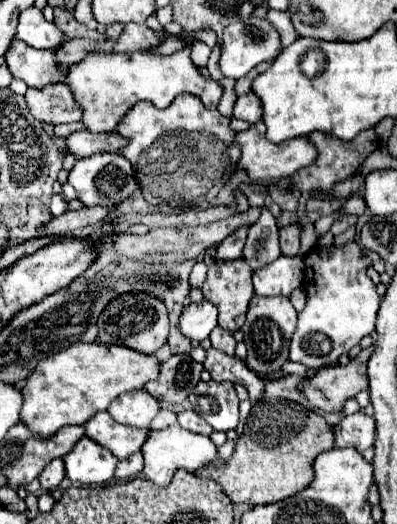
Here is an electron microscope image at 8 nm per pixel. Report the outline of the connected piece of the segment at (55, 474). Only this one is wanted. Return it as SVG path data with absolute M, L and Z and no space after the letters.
M59 458L51 460L45 466L43 474L39 474L39 482L41 482L43 490L55 490L63 478L65 478L65 466L63 466L63 460L59 460Z

